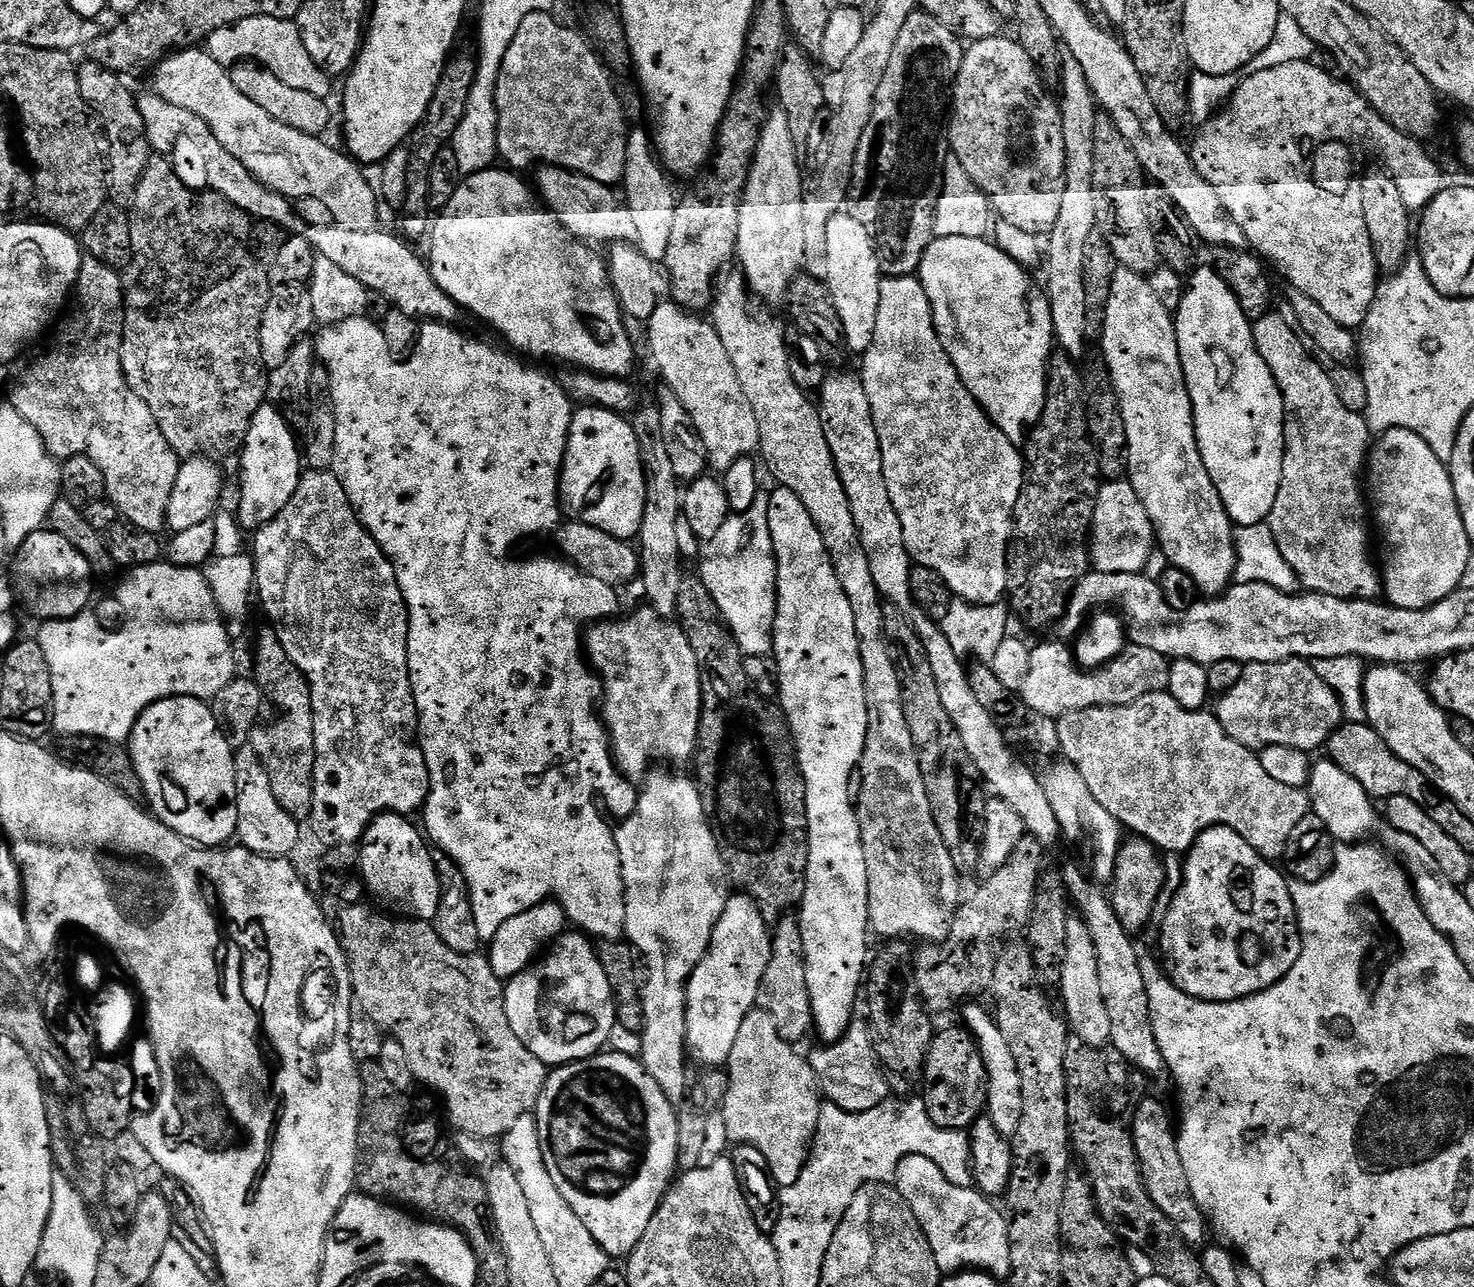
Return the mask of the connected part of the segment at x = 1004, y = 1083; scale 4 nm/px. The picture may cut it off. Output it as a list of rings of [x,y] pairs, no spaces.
[[[968,1002],[963,1005],[963,1027],[976,1039],[978,1050],[982,1054],[982,1062],[988,1075],[988,1103],[986,1114],[994,1122],[996,1129],[1009,1138],[1015,1137],[1018,1122],[1022,1122],[1022,1074],[1018,1074],[1018,1062],[1014,1062],[1014,1054],[1010,1046],[1006,1046],[1006,1038],[996,1025],[995,1015],[988,1012],[980,1002]]]

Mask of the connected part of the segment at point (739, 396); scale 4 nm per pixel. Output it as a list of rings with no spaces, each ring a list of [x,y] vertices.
[[[661,302],[652,317],[646,321],[648,348],[664,375],[663,383],[670,390],[674,390],[682,406],[690,410],[690,418],[694,418],[694,426],[698,426],[698,434],[702,434],[702,442],[706,442],[709,465],[722,474],[730,466],[734,466],[738,458],[752,456],[759,449],[758,418],[754,418],[754,409],[750,407],[746,394],[742,394],[742,382],[738,382],[738,374],[734,374],[734,362],[730,362],[730,354],[726,354],[722,338],[718,338],[716,329],[707,319],[700,319],[704,318],[675,302]]]

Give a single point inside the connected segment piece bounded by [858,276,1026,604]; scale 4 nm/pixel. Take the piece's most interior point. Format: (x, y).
(955, 479)

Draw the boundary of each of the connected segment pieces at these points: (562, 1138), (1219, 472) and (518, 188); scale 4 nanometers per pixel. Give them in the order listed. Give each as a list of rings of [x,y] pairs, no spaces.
[[[601,1051],[599,1054],[589,1056],[587,1060],[575,1060],[573,1064],[562,1064],[553,1067],[548,1074],[548,1081],[544,1083],[544,1089],[537,1102],[534,1115],[538,1134],[540,1135],[540,1145],[542,1146],[542,1158],[546,1162],[546,1170],[550,1170],[550,1178],[554,1178],[554,1186],[558,1186],[558,1194],[566,1198],[570,1210],[582,1218],[582,1226],[590,1230],[590,1234],[598,1242],[600,1249],[608,1253],[609,1257],[627,1258],[638,1246],[642,1234],[646,1234],[646,1226],[650,1226],[650,1218],[658,1210],[660,1201],[664,1199],[664,1193],[668,1191],[677,1175],[678,1167],[676,1156],[682,1150],[680,1144],[680,1120],[676,1117],[677,1109],[662,1094],[662,1086],[650,1078],[650,1074],[644,1069],[635,1055],[627,1056],[624,1052]]]
[[[1212,266],[1197,267],[1190,279],[1180,306],[1175,309],[1174,319],[1178,354],[1196,423],[1198,450],[1233,525],[1245,528],[1263,524],[1270,510],[1274,510],[1274,498],[1278,498],[1278,486],[1282,482],[1284,399],[1278,390],[1278,382],[1274,382],[1274,374],[1270,374],[1270,366],[1266,366],[1262,354],[1258,354],[1252,333],[1253,321],[1249,313],[1242,310],[1238,298],[1234,298],[1230,286],[1222,282]]]
[[[493,166],[485,168],[482,172],[471,173],[461,183],[459,190],[454,194],[454,198],[450,198],[450,202],[437,215],[440,216],[437,220],[435,217],[434,223],[430,228],[432,249],[426,252],[426,263],[432,269],[434,282],[438,282],[438,286],[442,286],[442,290],[446,290],[446,294],[450,294],[450,298],[454,298],[454,302],[460,305],[465,313],[473,312],[482,323],[489,324],[509,344],[509,346],[507,345],[509,349],[517,348],[517,350],[512,350],[517,353],[525,352],[525,354],[520,353],[525,357],[537,356],[540,360],[557,360],[560,364],[568,364],[564,366],[575,366],[577,369],[586,372],[596,372],[599,376],[631,377],[633,375],[631,373],[632,363],[636,360],[636,348],[632,345],[631,338],[628,337],[627,326],[629,327],[629,325],[626,323],[624,313],[620,311],[620,303],[616,297],[616,291],[612,289],[610,268],[606,263],[605,257],[603,260],[595,252],[595,250],[597,251],[595,247],[589,246],[585,241],[579,240],[574,234],[570,234],[570,230],[566,230],[562,226],[562,222],[554,213],[549,212],[547,207],[532,208],[532,204],[528,199],[534,196],[533,189],[530,184],[530,189],[528,189],[527,182],[519,180],[516,176],[519,175],[515,171]]]

